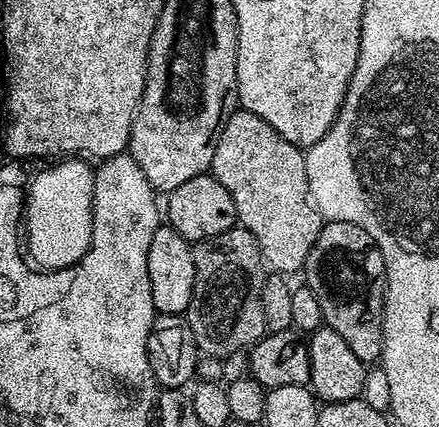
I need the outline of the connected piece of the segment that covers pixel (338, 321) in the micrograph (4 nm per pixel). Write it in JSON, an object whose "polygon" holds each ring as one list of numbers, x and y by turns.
{"polygon":[[327,221,317,235,317,243,313,243,313,251,309,251,309,259,305,266,305,283,317,295,317,303,321,307,323,325,337,331,345,344,364,363,375,363,383,356,383,298,387,287,385,259,381,251,373,243,373,239,357,223,344,221]]}

